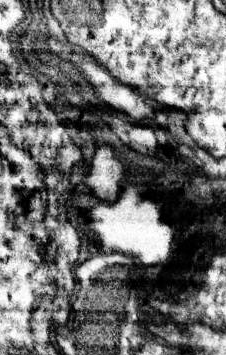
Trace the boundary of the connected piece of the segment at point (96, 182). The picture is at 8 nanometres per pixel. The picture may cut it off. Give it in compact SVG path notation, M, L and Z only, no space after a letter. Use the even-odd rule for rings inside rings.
M100 146L96 150L94 158L98 158L98 160L90 162L84 184L90 186L92 196L96 196L100 200L116 200L118 186L120 186L120 180L124 174L122 162L114 156L110 146ZM94 162L98 162L98 166L92 166Z

